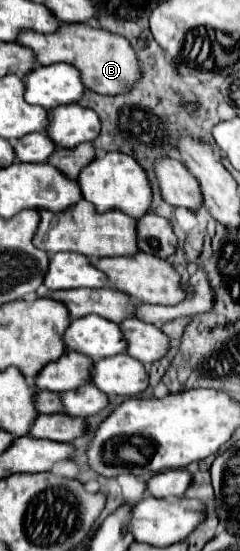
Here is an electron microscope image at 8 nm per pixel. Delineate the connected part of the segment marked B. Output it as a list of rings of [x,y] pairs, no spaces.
[[[62,23],[50,35],[42,35],[36,31],[20,31],[18,43],[30,47],[40,65],[52,65],[60,61],[74,65],[80,71],[84,87],[100,95],[124,93],[140,77],[138,59],[128,39],[122,35],[114,35],[106,29],[94,29],[84,23]]]

